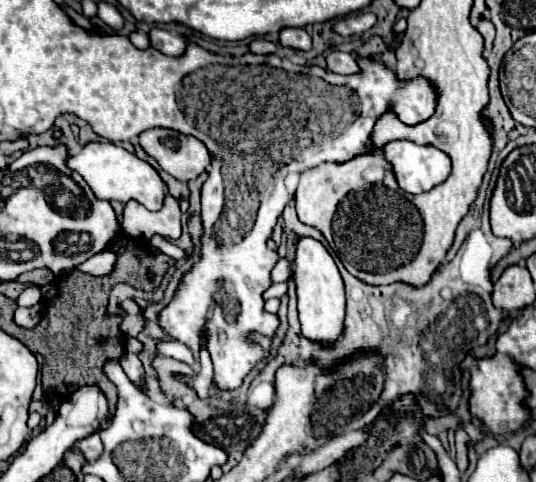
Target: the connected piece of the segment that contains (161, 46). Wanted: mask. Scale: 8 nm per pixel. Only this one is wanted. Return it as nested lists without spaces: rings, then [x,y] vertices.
[[[158,27],[150,29],[148,39],[150,39],[150,45],[154,49],[162,51],[164,55],[182,55],[184,53],[184,47],[186,47],[184,37],[174,35],[170,31],[164,31],[164,29],[158,29]]]

